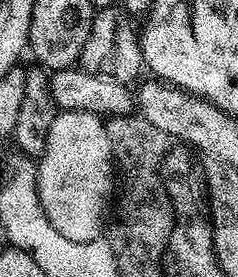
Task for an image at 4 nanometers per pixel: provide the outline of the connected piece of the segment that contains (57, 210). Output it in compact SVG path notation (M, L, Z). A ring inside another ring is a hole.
M59 112L51 124L46 151L36 166L36 190L50 223L74 242L99 240L106 229L104 211L114 193L112 144L104 121L93 113Z

